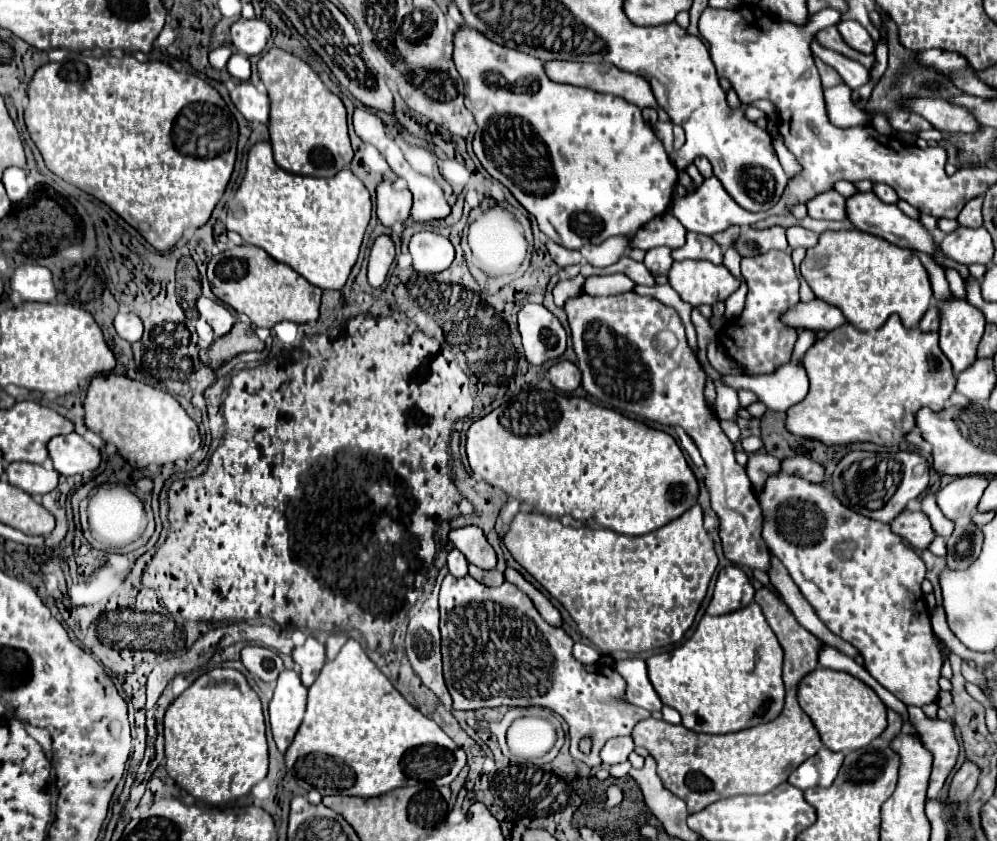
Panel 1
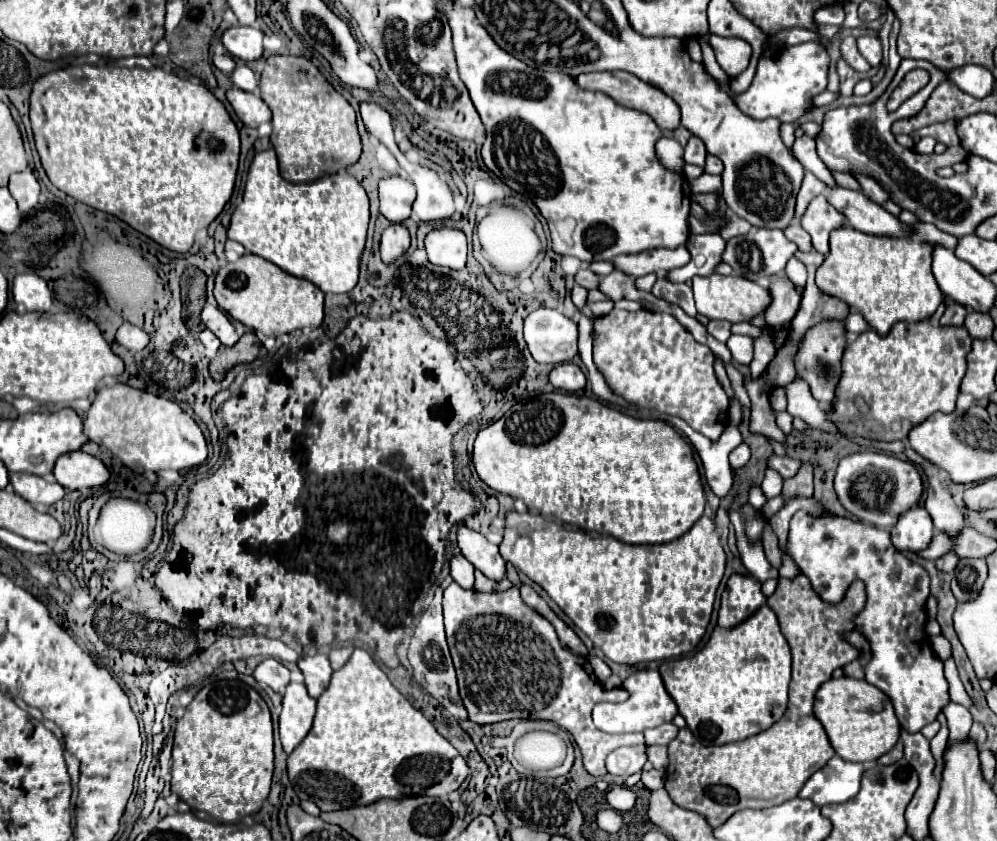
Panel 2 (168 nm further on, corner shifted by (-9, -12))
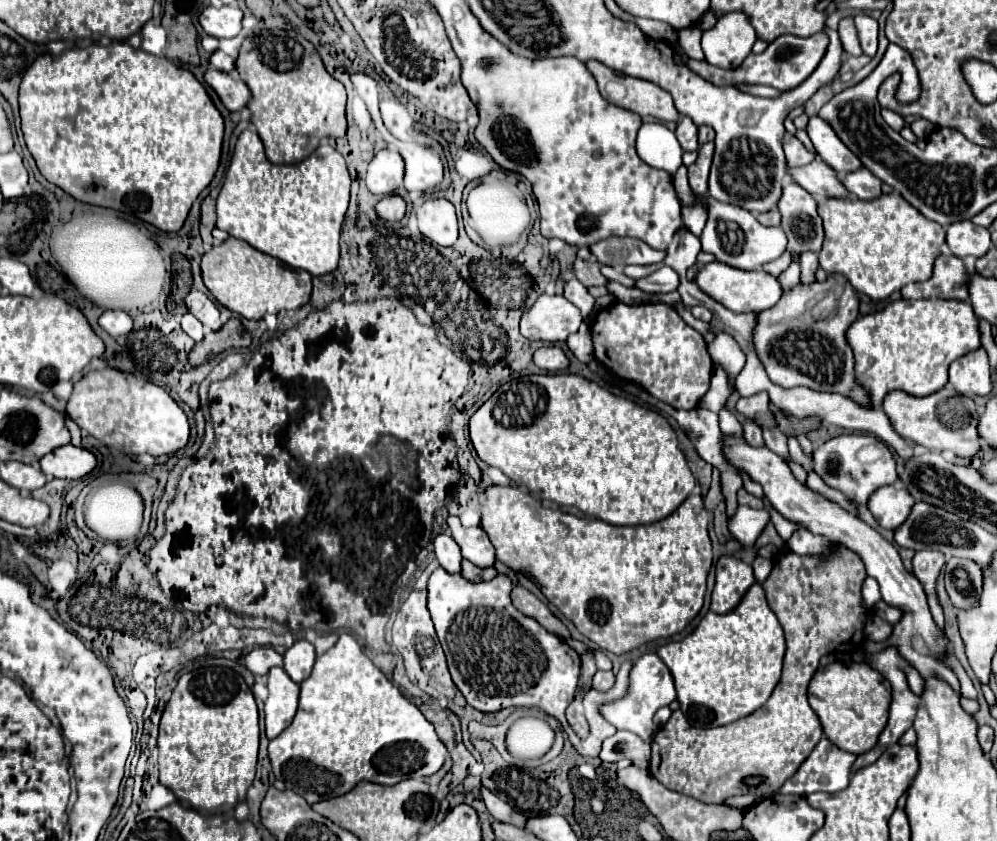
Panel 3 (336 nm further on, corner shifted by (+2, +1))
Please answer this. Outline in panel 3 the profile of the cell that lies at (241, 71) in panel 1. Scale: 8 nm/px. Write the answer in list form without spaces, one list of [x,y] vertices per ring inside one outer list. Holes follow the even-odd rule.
[[[215,51],[215,53],[211,55],[209,63],[211,63],[213,67],[225,71],[225,73],[233,73],[233,71],[235,71],[235,59],[233,59],[231,55],[225,55],[223,51]]]

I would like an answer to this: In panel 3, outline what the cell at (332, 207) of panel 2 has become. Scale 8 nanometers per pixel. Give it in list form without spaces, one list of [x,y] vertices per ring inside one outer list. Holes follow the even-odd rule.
[[[247,129],[239,135],[225,183],[217,197],[217,227],[231,237],[247,241],[251,247],[267,253],[293,269],[305,269],[313,277],[333,273],[339,267],[339,233],[349,207],[351,175],[345,159],[331,145],[319,145],[307,159],[293,165],[275,165],[267,161],[257,131]]]

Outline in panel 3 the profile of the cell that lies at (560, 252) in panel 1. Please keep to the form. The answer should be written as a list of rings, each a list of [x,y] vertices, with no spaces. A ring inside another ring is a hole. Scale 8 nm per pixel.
[[[575,259],[573,269],[575,269],[575,277],[577,277],[585,287],[591,287],[591,285],[605,285],[605,283],[607,283],[607,279],[601,275],[597,263],[583,261],[583,259]]]

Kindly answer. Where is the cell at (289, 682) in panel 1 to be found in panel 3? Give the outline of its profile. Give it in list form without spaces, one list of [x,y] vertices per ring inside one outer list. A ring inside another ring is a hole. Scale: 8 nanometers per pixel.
[[[283,667],[269,671],[269,699],[265,701],[265,731],[275,739],[289,727],[299,705],[299,685],[291,681]]]

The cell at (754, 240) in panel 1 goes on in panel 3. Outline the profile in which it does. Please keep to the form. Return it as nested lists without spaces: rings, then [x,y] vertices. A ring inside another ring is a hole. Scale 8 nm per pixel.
[[[705,195],[709,201],[709,219],[701,233],[701,245],[705,253],[713,253],[717,261],[727,263],[737,269],[759,269],[761,265],[781,257],[781,253],[787,249],[787,237],[781,227],[765,227],[761,225],[753,213],[745,209],[737,209],[737,205],[725,205],[715,201],[713,197]]]

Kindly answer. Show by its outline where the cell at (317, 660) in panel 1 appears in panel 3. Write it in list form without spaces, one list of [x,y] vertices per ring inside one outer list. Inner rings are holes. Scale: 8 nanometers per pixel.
[[[297,639],[287,651],[285,651],[285,665],[283,669],[295,683],[303,683],[315,665],[315,649],[307,639]]]

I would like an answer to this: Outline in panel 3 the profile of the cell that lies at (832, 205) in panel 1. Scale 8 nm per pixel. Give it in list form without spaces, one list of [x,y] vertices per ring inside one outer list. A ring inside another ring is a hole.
[[[797,183],[783,185],[783,195],[779,201],[781,227],[789,237],[787,249],[793,255],[803,251],[819,251],[823,245],[823,227],[821,217],[817,215],[817,201],[811,193],[801,189]]]

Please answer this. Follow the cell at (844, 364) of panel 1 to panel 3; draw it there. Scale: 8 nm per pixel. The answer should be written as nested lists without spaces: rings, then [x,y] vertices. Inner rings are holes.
[[[899,299],[899,301],[891,301],[879,311],[861,315],[847,329],[847,343],[855,355],[855,381],[869,393],[871,407],[881,407],[885,395],[891,391],[905,391],[917,397],[937,393],[947,383],[947,367],[951,365],[951,361],[981,347],[977,317],[971,305],[961,301],[941,301],[941,299],[931,299],[931,301]]]

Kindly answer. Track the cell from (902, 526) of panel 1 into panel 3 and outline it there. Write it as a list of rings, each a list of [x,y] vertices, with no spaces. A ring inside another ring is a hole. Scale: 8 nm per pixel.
[[[901,482],[877,489],[869,499],[869,509],[877,523],[883,529],[891,531],[905,523],[905,517],[909,517],[913,505],[915,499],[909,495],[906,486]]]

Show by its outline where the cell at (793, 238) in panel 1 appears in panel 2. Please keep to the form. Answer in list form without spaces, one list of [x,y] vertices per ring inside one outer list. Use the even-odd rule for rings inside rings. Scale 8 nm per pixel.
[[[792,222],[792,224],[784,230],[784,234],[786,234],[786,238],[788,238],[788,240],[796,242],[796,244],[798,244],[798,248],[800,248],[802,252],[810,252],[810,250],[812,250],[812,244],[810,244],[808,232],[806,232],[800,224]]]

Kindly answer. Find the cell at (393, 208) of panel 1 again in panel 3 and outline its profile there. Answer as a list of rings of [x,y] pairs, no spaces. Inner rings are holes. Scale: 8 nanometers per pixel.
[[[393,149],[379,151],[367,167],[367,187],[373,195],[393,195],[403,183],[403,159]]]

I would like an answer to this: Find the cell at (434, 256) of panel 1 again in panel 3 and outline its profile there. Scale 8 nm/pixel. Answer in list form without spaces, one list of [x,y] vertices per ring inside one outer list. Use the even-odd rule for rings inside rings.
[[[427,199],[417,209],[417,223],[421,235],[441,247],[455,245],[459,237],[455,207],[445,199]]]

